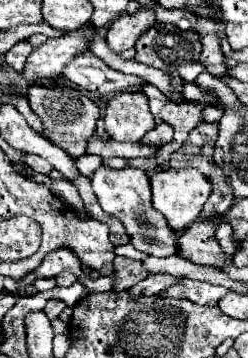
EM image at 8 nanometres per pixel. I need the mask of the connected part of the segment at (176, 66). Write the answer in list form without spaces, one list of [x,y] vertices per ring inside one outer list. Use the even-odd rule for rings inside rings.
[[[157,21],[157,25],[151,25],[151,29],[147,29],[147,33],[143,33],[135,45],[137,55],[135,61],[139,63],[147,63],[155,69],[167,71],[167,73],[179,73],[179,77],[183,77],[183,81],[193,81],[199,73],[203,73],[203,65],[199,65],[199,53],[201,53],[201,45],[199,45],[199,35],[191,29],[191,31],[181,31],[175,25],[163,25]]]

